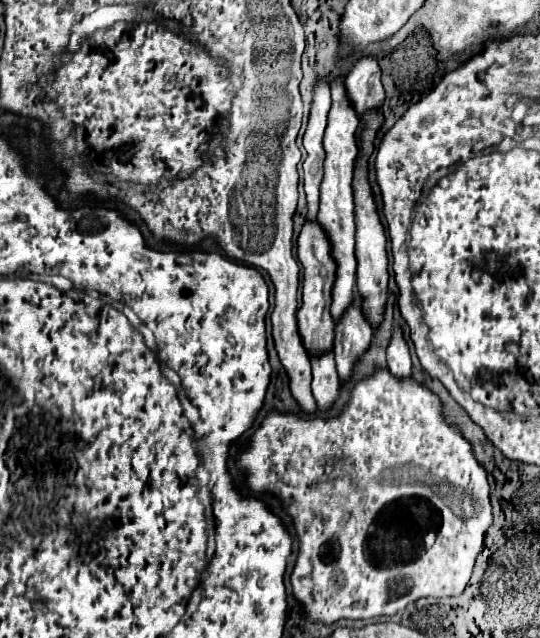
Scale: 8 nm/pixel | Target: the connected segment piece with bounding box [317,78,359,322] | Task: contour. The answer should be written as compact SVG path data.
M343 78L331 82L331 96L333 106L329 112L329 124L325 130L323 146L327 152L325 158L325 176L321 182L321 206L319 206L319 226L325 230L327 240L331 242L331 256L337 264L335 284L333 284L333 302L331 302L331 316L335 322L347 312L351 302L355 300L355 214L353 214L353 162L357 158L359 148L353 144L353 128L357 128L357 114L345 104L343 92Z

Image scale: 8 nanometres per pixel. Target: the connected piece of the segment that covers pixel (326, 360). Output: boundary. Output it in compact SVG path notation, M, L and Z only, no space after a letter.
M325 354L325 356L317 356L311 360L313 366L313 396L319 404L321 412L327 412L335 400L339 398L339 376L335 370L335 360L333 354Z

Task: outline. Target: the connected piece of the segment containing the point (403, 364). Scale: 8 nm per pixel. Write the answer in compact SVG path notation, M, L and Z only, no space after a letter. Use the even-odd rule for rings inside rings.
M399 328L393 330L393 338L391 338L391 344L387 348L387 364L389 364L389 372L395 378L411 376L411 356L409 356L409 348L407 348L407 344L405 344Z

